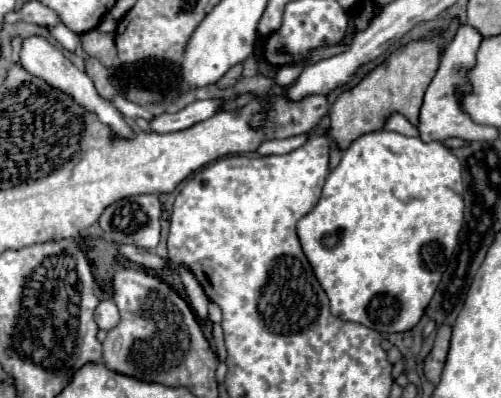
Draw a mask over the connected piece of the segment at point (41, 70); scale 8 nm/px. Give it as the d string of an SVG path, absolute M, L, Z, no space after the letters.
M36 35L36 37L24 39L22 51L20 51L20 63L22 63L22 67L24 67L28 73L32 73L34 77L40 77L40 79L46 81L50 87L54 87L54 89L58 89L58 91L70 95L70 97L72 97L80 107L84 107L86 111L96 113L98 121L110 127L112 137L116 137L116 139L132 139L132 137L134 137L132 127L124 121L124 117L116 111L116 107L114 107L110 101L106 101L102 95L98 95L98 91L96 91L92 79L90 79L84 71L78 71L78 69L60 53L60 49L56 49L56 47L54 47L50 41L46 41L44 37L38 37L38 35Z

